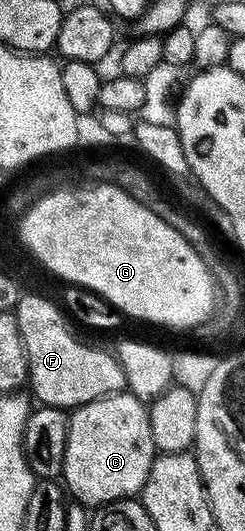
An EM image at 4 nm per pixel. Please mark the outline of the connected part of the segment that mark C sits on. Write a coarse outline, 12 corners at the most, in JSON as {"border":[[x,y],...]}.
{"border":[[130,393],[74,408],[62,482],[106,507],[142,492],[156,457]]}

